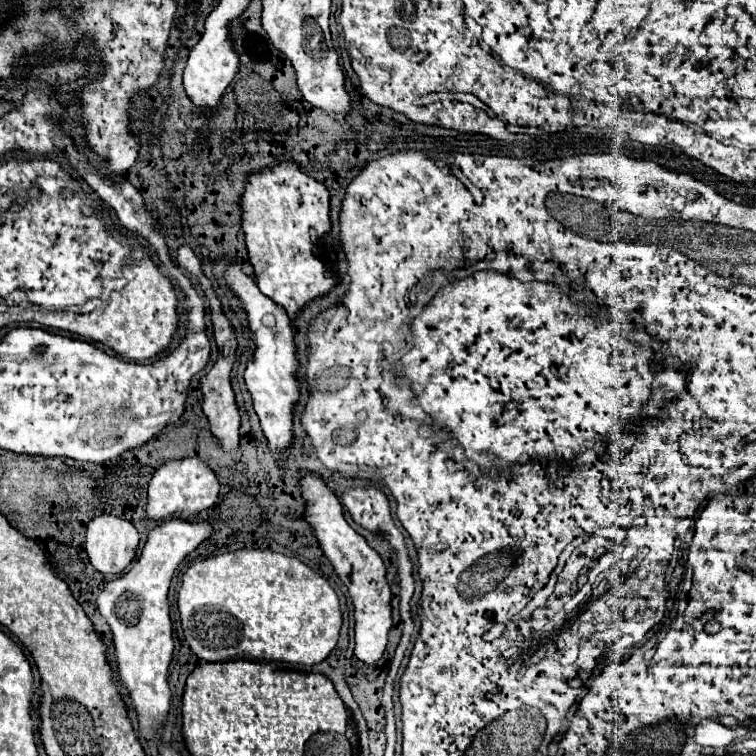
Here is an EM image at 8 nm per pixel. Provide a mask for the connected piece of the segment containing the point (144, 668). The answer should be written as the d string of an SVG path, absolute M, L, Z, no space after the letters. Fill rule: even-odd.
M171 517L169 521L157 525L147 535L147 543L145 543L143 553L137 559L137 563L123 577L107 583L105 589L97 597L99 611L107 619L109 627L113 631L119 675L121 675L123 685L129 689L129 695L131 695L133 705L135 705L137 715L139 715L139 731L145 739L155 739L159 735L159 731L165 725L169 701L171 701L171 689L167 685L167 673L169 673L175 645L173 645L173 627L171 627L169 601L167 601L169 585L171 585L171 579L173 579L177 565L185 559L185 555L195 551L211 535L213 535L213 525L207 521L189 521L189 519L181 519L181 517Z

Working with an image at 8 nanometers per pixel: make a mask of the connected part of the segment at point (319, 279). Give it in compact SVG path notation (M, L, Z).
M287 161L279 167L249 177L247 193L241 197L243 231L249 261L255 267L259 289L287 311L291 321L313 299L325 297L341 283L337 275L327 275L329 261L319 259L321 237L331 231L329 191L319 181L305 175L299 165Z

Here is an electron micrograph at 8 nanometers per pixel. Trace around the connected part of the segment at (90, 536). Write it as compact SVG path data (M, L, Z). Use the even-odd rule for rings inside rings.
M101 515L87 525L87 555L91 565L101 573L123 573L135 559L139 533L123 517Z

